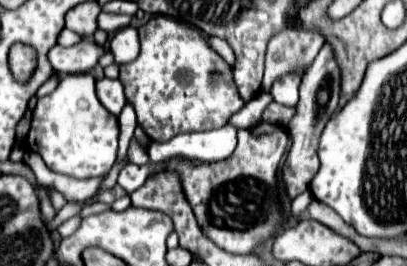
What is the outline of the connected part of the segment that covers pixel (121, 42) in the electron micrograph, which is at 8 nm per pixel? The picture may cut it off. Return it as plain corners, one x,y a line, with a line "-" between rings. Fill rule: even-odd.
128,25
128,27
118,29
108,39
108,47
114,53
116,65
134,61
134,57
138,57
138,31
136,31
136,27

